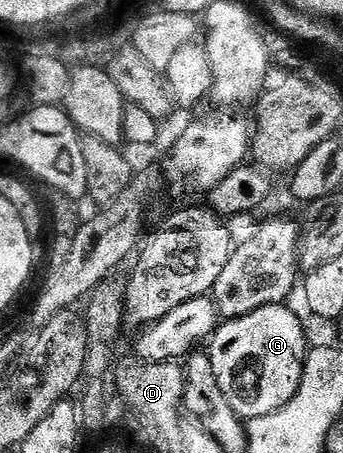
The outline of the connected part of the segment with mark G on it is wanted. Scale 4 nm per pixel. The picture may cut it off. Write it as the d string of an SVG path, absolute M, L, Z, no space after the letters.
M273 303L239 319L225 320L208 340L210 346L208 354L216 381L224 397L227 398L228 405L242 421L276 413L276 409L288 405L288 401L296 397L296 389L300 389L308 344L306 344L306 331L302 328L297 313L289 311L288 308L289 306Z

